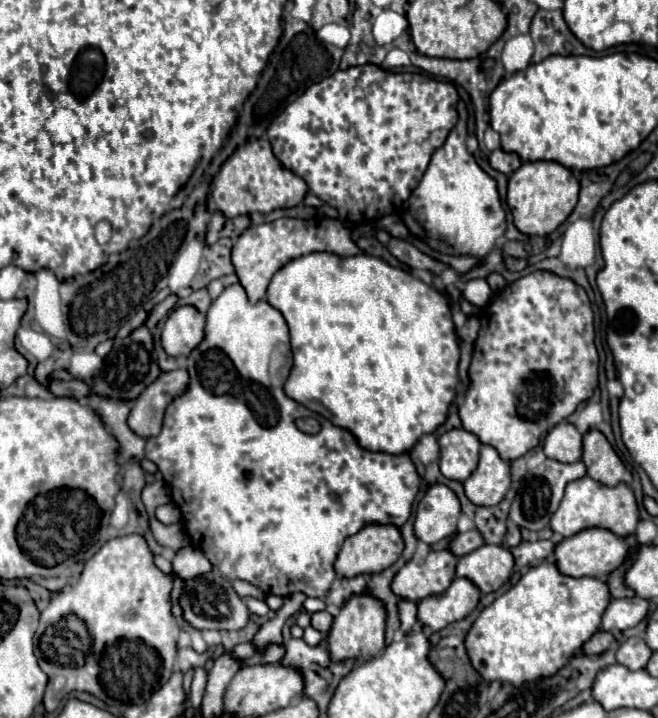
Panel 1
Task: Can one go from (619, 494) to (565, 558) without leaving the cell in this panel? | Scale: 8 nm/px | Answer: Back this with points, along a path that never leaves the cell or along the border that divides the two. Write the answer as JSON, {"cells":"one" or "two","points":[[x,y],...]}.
{"cells":"two","points":[[560,538],[573,537],[576,533],[584,531],[584,529],[593,528],[607,529],[614,533],[614,535],[625,538]]}

